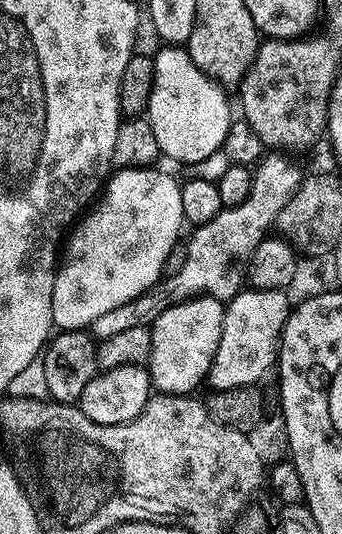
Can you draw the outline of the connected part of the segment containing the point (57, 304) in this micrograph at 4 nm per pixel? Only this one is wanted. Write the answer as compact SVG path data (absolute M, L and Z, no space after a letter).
M153 166L122 168L114 171L106 181L103 199L88 213L89 232L95 243L102 244L101 252L81 252L78 256L67 257L65 264L63 260L55 278L55 290L51 298L54 329L63 332L88 329L88 324L103 319L108 312L129 303L143 292L148 293L161 278L169 251L180 239L181 228L184 229L185 223L182 218L180 183L159 169Z

